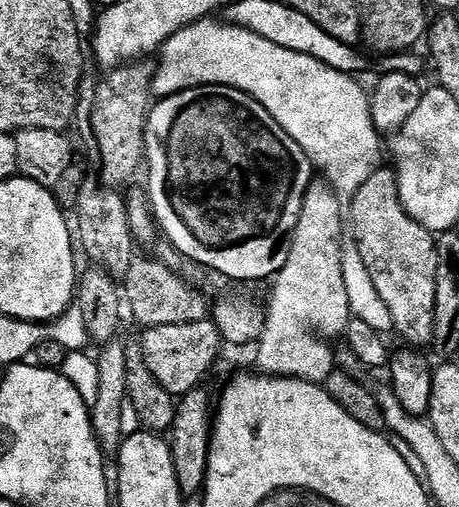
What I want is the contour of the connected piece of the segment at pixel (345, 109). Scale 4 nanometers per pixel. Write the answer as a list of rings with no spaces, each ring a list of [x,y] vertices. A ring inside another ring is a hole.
[[[208,17],[201,22],[193,22],[163,44],[154,72],[153,97],[158,100],[171,98],[173,94],[195,90],[198,86],[231,86],[252,96],[270,113],[272,120],[276,120],[276,124],[280,124],[280,128],[284,128],[284,132],[304,148],[311,167],[315,171],[322,170],[321,177],[326,185],[343,199],[353,199],[360,184],[364,184],[364,180],[383,165],[383,135],[374,126],[374,116],[370,111],[371,95],[358,83],[361,81],[328,68],[312,56],[280,48],[280,44],[272,44],[272,40],[264,40],[264,36],[256,32],[248,32],[222,20],[214,21],[218,20]]]

